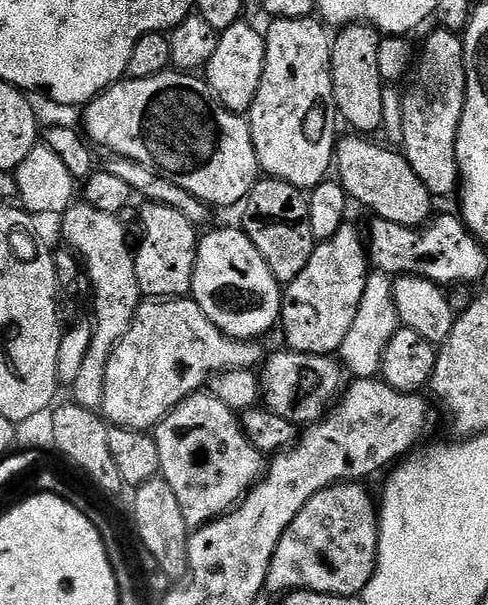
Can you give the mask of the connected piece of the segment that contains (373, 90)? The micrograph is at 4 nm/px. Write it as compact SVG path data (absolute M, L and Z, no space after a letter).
M355 22L347 24L341 29L339 36L335 35L330 49L330 73L332 74L332 86L334 87L334 107L337 115L342 116L351 124L353 131L358 134L370 134L382 124L382 87L384 81L380 74L380 62L378 61L378 45L380 33L377 28L371 28L368 24Z

